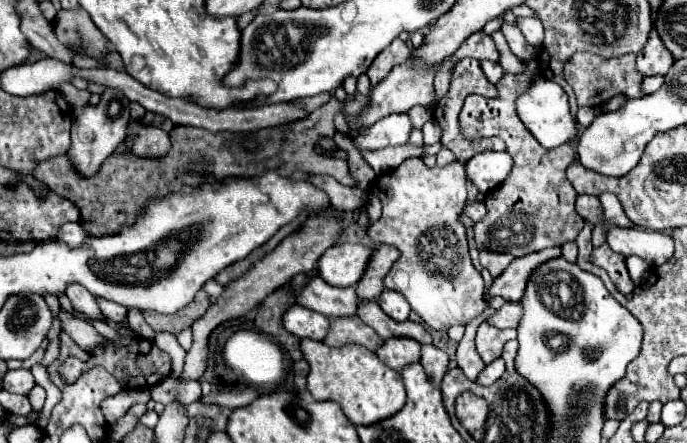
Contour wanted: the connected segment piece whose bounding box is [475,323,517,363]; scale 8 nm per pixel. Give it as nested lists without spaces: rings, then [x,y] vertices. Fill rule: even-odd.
[[[483,323],[477,330],[475,343],[477,343],[477,353],[481,355],[481,359],[485,363],[491,363],[495,361],[497,357],[501,357],[501,351],[503,351],[503,345],[511,339],[517,338],[517,330],[514,329],[514,333],[510,333],[510,337],[505,333],[506,330],[497,329],[489,323]]]

